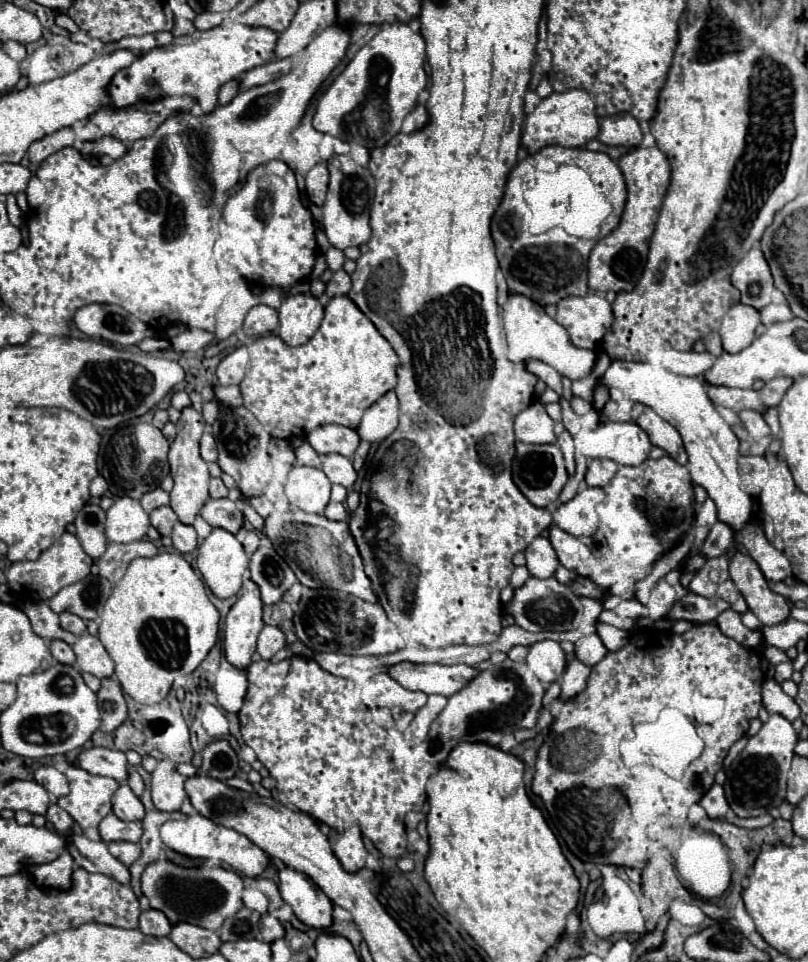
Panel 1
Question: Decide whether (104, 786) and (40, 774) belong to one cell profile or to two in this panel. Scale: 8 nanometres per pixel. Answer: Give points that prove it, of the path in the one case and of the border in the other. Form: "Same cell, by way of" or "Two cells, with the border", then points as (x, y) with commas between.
Two cells, with the border (56, 800), (57, 798), (63, 797), (64, 795), (67, 795), (69, 793), (69, 783), (64, 770)

